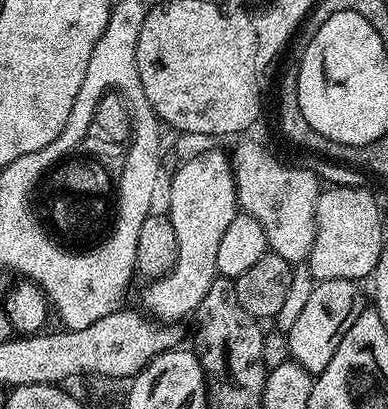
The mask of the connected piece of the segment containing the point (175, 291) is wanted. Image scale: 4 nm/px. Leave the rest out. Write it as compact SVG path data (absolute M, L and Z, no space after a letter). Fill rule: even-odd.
M205 149L189 157L177 169L168 182L170 209L168 216L175 227L175 239L179 239L179 255L175 267L166 277L148 282L141 293L140 308L148 316L162 323L181 323L185 316L196 314L207 287L218 277L215 258L223 231L239 211L237 184L233 178L233 163L228 152Z

